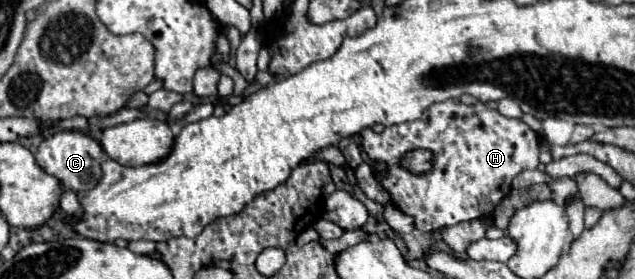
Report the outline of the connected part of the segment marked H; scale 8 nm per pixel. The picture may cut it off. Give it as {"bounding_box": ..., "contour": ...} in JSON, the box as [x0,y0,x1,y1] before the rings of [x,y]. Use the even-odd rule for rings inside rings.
{"bounding_box":[359,99,539,231],"contour":[[[459,99],[433,103],[417,121],[385,127],[383,133],[375,133],[373,129],[367,129],[361,131],[359,137],[363,151],[371,159],[383,161],[387,165],[387,173],[379,177],[381,185],[391,193],[393,203],[403,213],[415,219],[415,227],[421,231],[439,231],[445,225],[457,225],[461,221],[489,217],[495,211],[495,207],[509,195],[513,177],[525,169],[537,169],[539,165],[539,137],[529,125],[525,125],[521,119],[503,117],[499,111],[493,111],[483,103],[463,105]],[[417,147],[427,147],[435,153],[433,169],[427,175],[415,175],[399,167],[401,157]]]}

